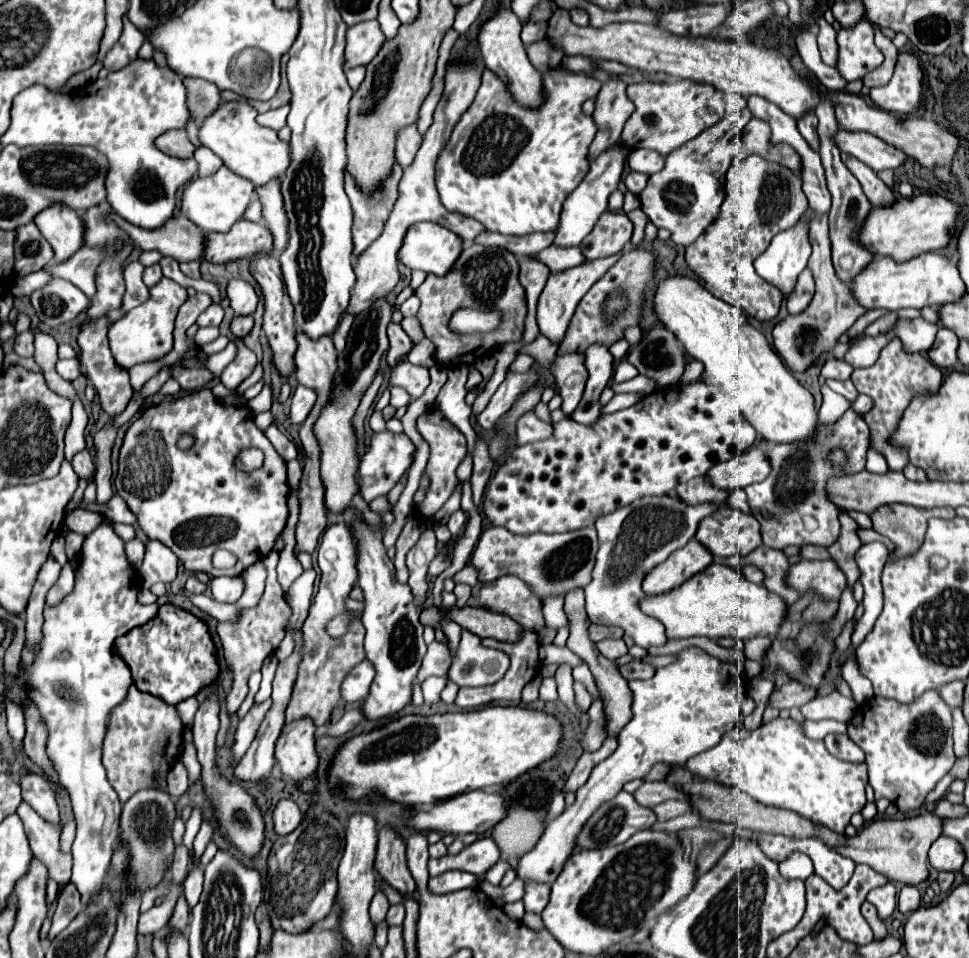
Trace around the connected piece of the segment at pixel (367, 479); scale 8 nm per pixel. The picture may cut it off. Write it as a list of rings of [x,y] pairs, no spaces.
[[[388,430],[374,434],[370,448],[366,450],[366,454],[360,460],[358,466],[358,476],[360,476],[360,494],[366,502],[378,498],[378,496],[386,496],[406,474],[406,470],[412,466],[414,460],[414,444],[410,442],[410,438],[406,434],[392,434]]]

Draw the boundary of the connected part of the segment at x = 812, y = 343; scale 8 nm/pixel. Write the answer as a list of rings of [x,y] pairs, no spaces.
[[[828,214],[814,216],[814,220],[810,222],[810,244],[812,244],[812,256],[808,260],[808,268],[814,274],[816,292],[804,312],[796,316],[788,314],[772,330],[774,348],[778,348],[776,352],[790,366],[792,372],[804,372],[820,356],[828,356],[832,348],[838,344],[838,338],[858,320],[858,316],[866,312],[864,308],[858,308],[854,300],[850,300],[846,284],[840,282],[834,272],[832,256],[830,256],[830,238],[828,238]]]

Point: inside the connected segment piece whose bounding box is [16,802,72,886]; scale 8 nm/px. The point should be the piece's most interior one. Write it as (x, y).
(44, 838)

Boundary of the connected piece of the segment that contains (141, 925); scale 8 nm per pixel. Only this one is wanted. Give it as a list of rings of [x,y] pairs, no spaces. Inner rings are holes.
[[[176,888],[174,892],[170,892],[164,898],[164,904],[160,904],[158,908],[150,908],[148,912],[142,912],[140,922],[138,922],[138,932],[140,934],[162,932],[168,926],[168,920],[172,916],[172,910],[174,910],[174,904],[176,904],[178,896],[180,896],[180,890]]]

